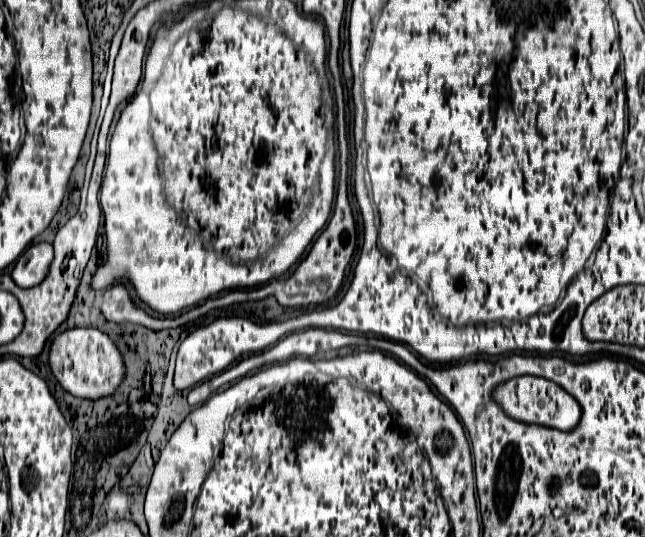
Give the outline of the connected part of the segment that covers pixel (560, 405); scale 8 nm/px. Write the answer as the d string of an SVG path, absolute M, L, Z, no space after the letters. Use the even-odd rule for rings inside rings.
M516 376L502 384L498 384L492 392L492 398L502 408L506 416L512 420L524 422L524 424L540 424L546 428L556 428L560 432L572 432L580 424L580 404L576 398L572 398L564 388L560 388L556 382L538 378L538 376Z

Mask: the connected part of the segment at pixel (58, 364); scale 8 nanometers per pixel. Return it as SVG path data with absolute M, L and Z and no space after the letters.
M70 328L54 336L50 344L48 366L66 392L88 400L112 394L124 378L124 362L118 348L104 332L94 328Z

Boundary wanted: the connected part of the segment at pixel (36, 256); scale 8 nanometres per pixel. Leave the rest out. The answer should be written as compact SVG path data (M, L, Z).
M48 242L32 244L30 248L26 248L22 252L22 256L18 258L18 262L14 264L12 280L20 288L32 288L32 286L36 286L38 282L44 280L52 256L54 256L52 244L48 244Z

